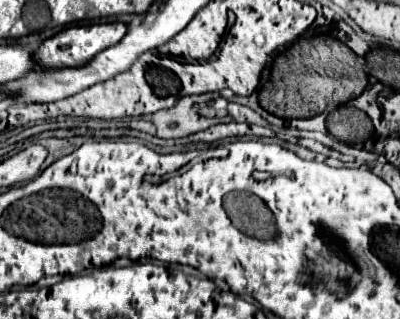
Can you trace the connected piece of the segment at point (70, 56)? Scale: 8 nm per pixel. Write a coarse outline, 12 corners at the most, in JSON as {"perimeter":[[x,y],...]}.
{"perimeter":[[127,25],[69,27],[43,41],[41,67],[81,67],[123,39]]}

